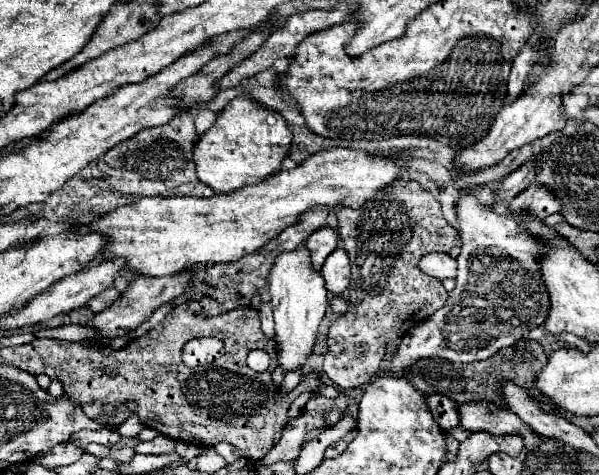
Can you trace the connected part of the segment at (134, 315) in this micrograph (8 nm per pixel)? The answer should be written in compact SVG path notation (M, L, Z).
M183 270L181 274L173 274L173 276L161 276L161 278L149 278L145 274L133 274L129 280L127 290L121 292L121 302L113 302L113 306L109 306L109 310L103 310L99 314L93 316L93 320L87 322L87 326L97 328L103 336L115 338L121 336L125 332L135 330L141 322L149 320L149 316L165 302L175 300L177 296L181 296L187 288L189 288L189 274L193 270Z

